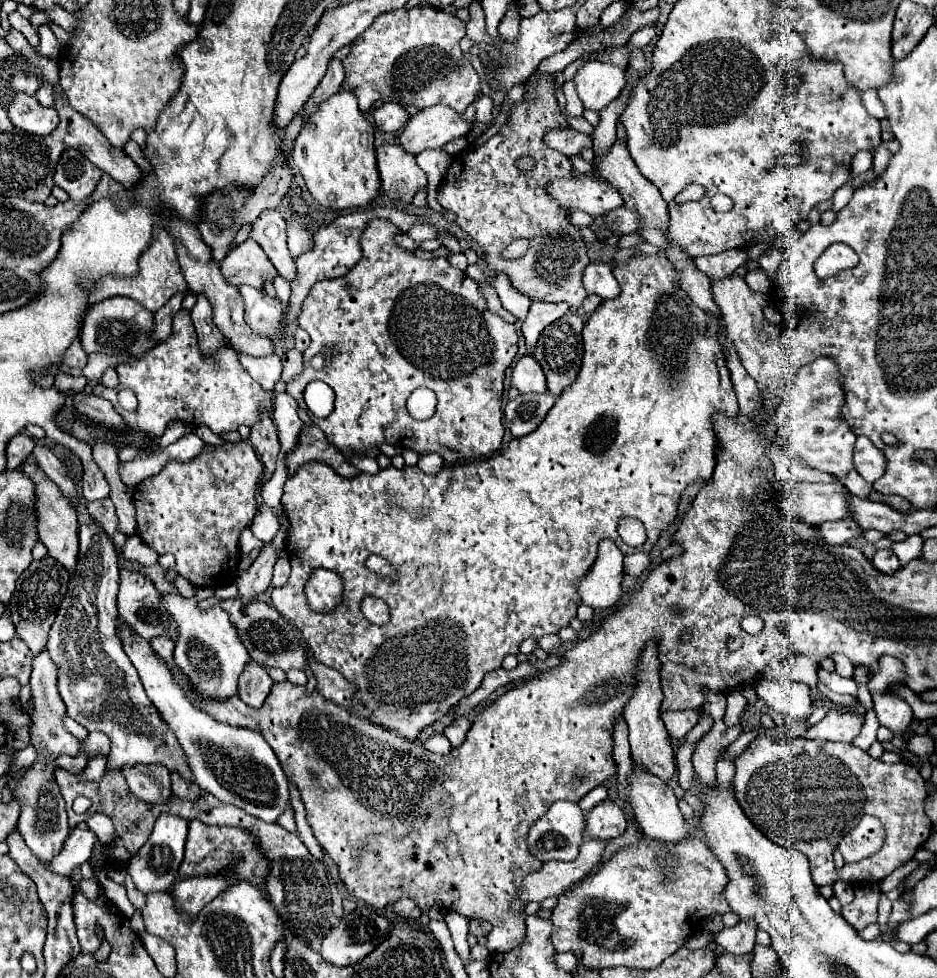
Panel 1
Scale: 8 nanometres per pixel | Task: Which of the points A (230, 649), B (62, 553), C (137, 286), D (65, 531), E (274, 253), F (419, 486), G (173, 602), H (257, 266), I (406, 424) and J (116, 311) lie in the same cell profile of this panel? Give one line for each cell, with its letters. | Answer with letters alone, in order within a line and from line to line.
A G
B D
C
E
F
H
I
J

